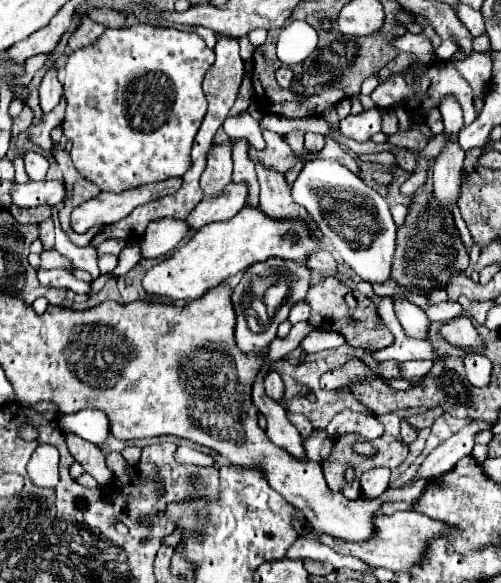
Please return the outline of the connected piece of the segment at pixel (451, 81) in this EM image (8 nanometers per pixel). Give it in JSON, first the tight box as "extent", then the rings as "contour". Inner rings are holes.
{"extent":[371,60,475,124],"contour":[[[441,60],[441,62],[435,62],[435,64],[431,64],[431,66],[425,66],[423,70],[421,70],[421,74],[419,74],[419,80],[413,84],[413,86],[409,86],[407,82],[405,82],[405,74],[399,74],[399,76],[393,76],[391,80],[387,80],[387,82],[383,82],[383,84],[379,84],[375,90],[373,90],[373,94],[371,94],[371,98],[373,98],[373,102],[377,104],[377,108],[391,108],[393,104],[403,104],[403,106],[407,106],[409,110],[413,110],[415,114],[423,114],[425,116],[425,112],[429,110],[429,108],[437,108],[437,102],[443,98],[443,96],[447,96],[447,94],[455,94],[455,98],[459,100],[459,104],[461,104],[461,108],[463,108],[463,112],[465,112],[465,124],[471,124],[473,120],[475,120],[475,108],[473,108],[473,94],[471,94],[471,86],[469,86],[469,82],[459,74],[459,70],[451,64],[451,62],[445,62],[445,60]]]}

